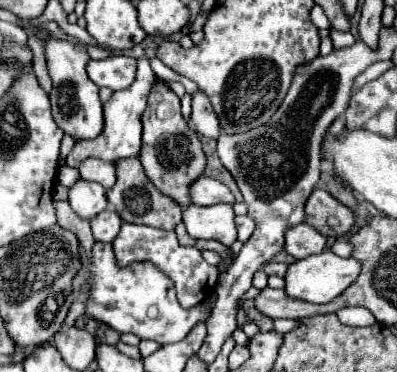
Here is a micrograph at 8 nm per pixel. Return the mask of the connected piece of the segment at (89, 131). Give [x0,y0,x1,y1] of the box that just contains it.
[45,39,103,141]

